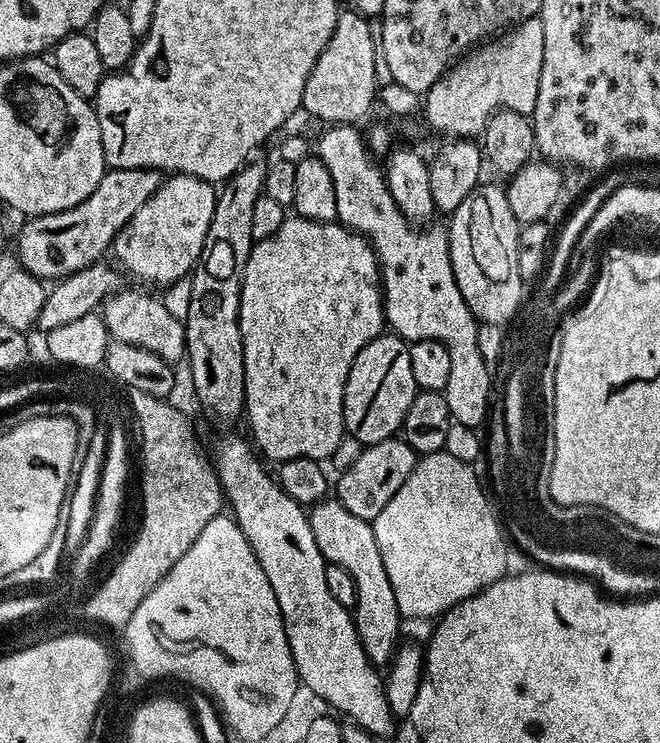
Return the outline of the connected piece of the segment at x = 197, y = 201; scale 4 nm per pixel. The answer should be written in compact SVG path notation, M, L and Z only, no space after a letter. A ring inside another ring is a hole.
M172 174L161 179L158 190L138 209L134 218L130 218L114 241L119 267L127 275L129 272L148 284L161 286L172 285L176 280L187 277L204 255L204 243L214 218L217 195L213 181L197 176Z

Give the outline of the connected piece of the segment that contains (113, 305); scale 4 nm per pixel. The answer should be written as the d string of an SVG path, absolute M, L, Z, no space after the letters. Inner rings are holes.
M125 287L108 297L102 305L104 325L108 328L109 337L118 342L130 342L130 346L142 346L142 350L150 350L150 354L158 354L158 358L169 362L183 361L186 353L184 322L174 318L159 295L147 296L144 292L135 292Z

